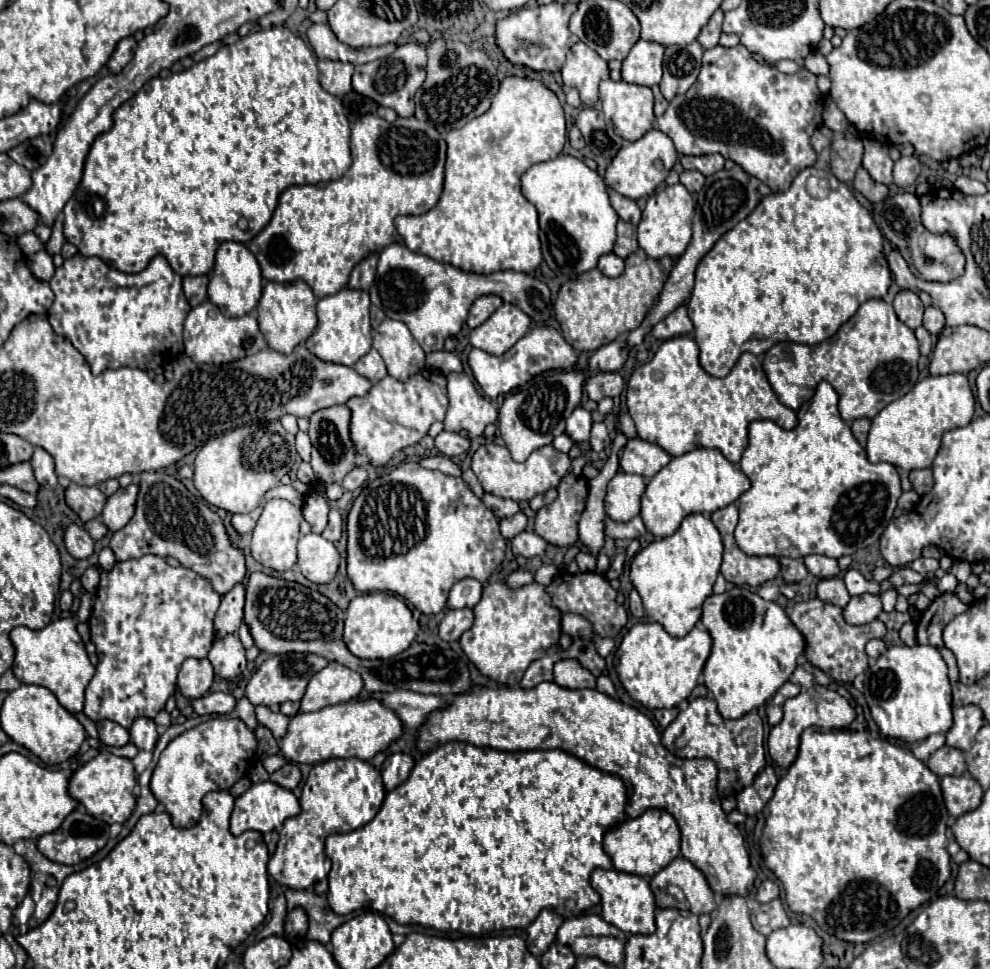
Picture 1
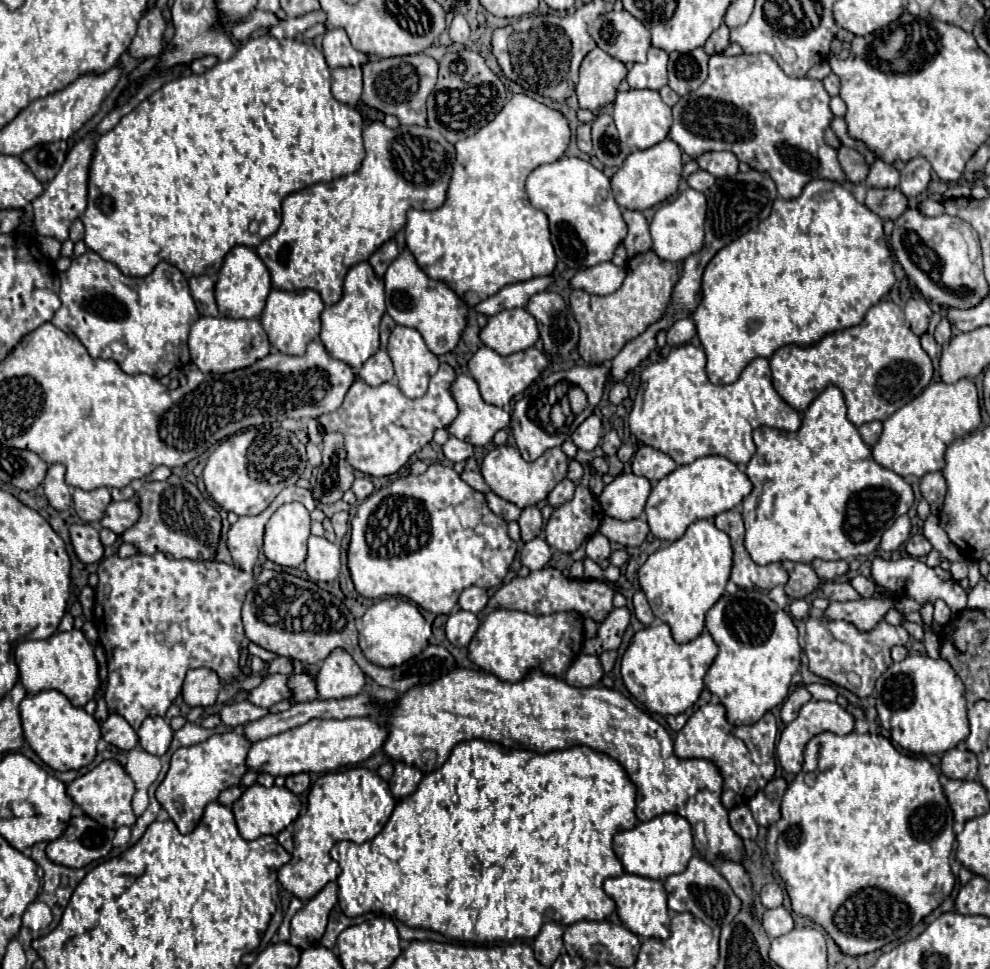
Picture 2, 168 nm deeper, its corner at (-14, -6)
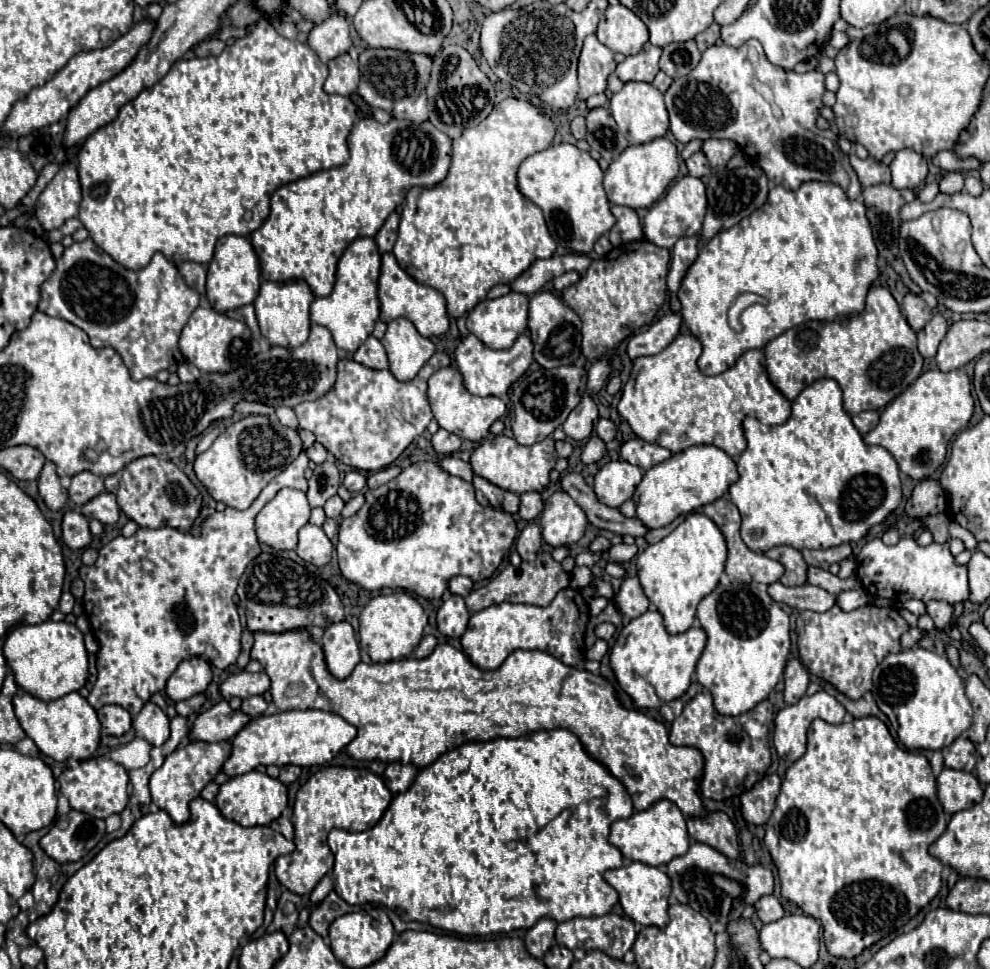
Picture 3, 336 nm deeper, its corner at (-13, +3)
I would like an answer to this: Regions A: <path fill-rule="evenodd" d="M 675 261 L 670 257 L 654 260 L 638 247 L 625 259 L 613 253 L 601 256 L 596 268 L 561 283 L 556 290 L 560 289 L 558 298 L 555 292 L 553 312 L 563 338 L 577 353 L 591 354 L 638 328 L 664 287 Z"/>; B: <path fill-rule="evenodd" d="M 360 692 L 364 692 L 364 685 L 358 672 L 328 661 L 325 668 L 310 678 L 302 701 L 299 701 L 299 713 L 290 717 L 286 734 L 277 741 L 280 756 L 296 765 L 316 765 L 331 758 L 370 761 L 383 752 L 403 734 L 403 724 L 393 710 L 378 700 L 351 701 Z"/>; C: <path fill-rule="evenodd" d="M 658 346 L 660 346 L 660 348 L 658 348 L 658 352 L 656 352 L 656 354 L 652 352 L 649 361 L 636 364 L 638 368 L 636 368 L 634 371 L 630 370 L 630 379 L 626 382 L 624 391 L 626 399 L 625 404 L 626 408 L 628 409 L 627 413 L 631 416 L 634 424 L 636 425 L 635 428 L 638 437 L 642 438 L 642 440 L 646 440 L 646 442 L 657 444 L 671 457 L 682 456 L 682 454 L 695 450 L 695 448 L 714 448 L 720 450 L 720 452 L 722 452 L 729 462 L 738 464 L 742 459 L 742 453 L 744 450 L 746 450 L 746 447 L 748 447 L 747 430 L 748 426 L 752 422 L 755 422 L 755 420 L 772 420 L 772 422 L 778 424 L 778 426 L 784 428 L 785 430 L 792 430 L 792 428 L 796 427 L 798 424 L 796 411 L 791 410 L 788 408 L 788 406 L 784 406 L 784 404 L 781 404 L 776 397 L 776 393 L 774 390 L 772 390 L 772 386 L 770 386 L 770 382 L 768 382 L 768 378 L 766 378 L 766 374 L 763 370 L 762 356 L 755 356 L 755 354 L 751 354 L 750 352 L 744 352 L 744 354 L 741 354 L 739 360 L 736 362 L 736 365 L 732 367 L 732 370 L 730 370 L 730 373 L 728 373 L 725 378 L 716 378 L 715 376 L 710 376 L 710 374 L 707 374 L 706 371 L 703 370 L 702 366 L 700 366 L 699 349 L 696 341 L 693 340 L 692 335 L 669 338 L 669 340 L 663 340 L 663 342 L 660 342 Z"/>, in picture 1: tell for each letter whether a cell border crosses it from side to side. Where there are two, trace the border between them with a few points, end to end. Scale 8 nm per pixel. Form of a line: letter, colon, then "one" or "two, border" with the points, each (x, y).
A: two, border (625, 259), (623, 269), (616, 276), (609, 277), (596, 268)
B: two, border (350, 701), (342, 701), (325, 705), (313, 711), (299, 713)
C: one

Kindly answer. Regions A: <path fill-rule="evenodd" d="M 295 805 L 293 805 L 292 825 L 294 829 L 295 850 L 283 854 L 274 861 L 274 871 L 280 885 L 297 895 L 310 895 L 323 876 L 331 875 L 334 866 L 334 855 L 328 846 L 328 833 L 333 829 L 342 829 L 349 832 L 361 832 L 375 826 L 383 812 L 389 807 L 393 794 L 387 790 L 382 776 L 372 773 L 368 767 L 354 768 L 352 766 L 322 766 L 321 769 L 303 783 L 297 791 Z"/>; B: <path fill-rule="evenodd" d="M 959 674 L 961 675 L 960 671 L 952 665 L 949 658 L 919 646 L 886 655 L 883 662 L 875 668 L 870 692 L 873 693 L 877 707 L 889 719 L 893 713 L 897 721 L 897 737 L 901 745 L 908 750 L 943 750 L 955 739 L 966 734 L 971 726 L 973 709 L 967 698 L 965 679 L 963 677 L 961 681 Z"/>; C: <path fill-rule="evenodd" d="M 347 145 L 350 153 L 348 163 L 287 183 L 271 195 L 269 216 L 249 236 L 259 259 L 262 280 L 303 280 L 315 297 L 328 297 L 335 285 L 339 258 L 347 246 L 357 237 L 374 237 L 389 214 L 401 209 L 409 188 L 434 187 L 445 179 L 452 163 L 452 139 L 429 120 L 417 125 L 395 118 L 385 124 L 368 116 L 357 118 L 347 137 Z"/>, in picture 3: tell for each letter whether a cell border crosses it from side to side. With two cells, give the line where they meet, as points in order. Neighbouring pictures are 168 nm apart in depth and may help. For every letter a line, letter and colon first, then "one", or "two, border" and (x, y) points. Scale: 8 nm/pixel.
A: one
B: one
C: one

